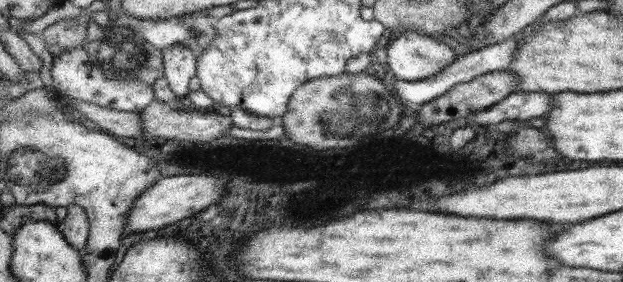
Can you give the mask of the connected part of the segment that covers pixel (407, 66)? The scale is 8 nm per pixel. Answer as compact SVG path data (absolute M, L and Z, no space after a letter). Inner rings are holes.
M404 31L385 46L385 62L391 69L391 74L405 82L415 82L432 77L441 69L455 61L455 54L445 43L418 31Z

